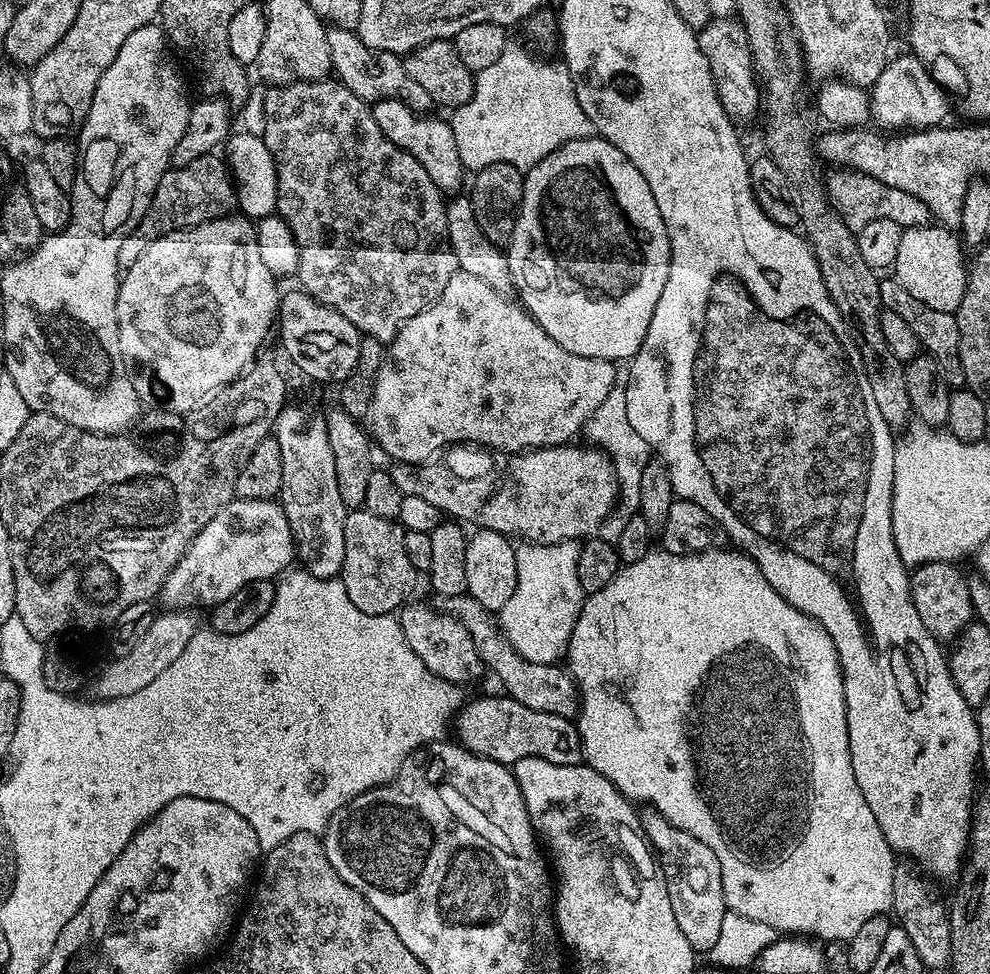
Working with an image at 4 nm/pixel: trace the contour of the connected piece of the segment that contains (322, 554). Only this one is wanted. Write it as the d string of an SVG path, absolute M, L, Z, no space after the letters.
M285 406L276 419L274 435L282 450L282 486L278 503L286 514L290 530L295 536L295 555L302 562L303 571L309 572L323 580L339 577L344 570L346 558L346 538L344 537L344 520L348 517L342 494L338 490L338 470L334 466L334 450L330 450L328 421L323 415L315 416L308 408Z

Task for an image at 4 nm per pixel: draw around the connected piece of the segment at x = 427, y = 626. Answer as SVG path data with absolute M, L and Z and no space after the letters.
M409 602L399 609L398 619L402 626L402 634L406 634L406 642L410 642L410 650L422 658L426 670L430 670L438 678L451 684L468 686L486 672L478 650L475 649L470 631L453 615L437 611L431 603L415 604Z

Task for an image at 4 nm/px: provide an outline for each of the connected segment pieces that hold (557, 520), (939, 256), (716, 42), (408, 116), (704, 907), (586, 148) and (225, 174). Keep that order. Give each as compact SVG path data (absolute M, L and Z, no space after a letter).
M569 442L566 444L555 444L549 448L533 448L531 450L525 450L522 452L510 452L508 453L512 460L508 460L508 476L496 476L496 480L500 480L500 490L508 484L516 486L514 490L514 500L494 500L494 512L482 512L484 514L484 520L488 522L488 525L484 527L486 530L494 530L498 534L509 538L517 538L516 536L521 536L519 539L524 542L531 542L534 544L557 544L563 540L574 540L577 542L583 541L585 538L591 537L596 534L600 528L600 524L603 522L608 515L612 514L616 505L617 499L619 497L619 486L616 482L615 468L612 465L611 458L607 453L600 450L600 448L595 446L585 446L586 448L579 448L579 443Z
M925 226L906 228L902 242L898 245L898 258L894 265L894 278L918 302L926 302L929 310L942 310L945 314L955 314L962 302L962 294L968 285L969 265L964 264L965 245L961 237L948 226Z
M710 19L708 24L698 32L700 49L710 64L710 74L718 90L718 98L733 121L748 120L759 113L762 108L762 89L752 68L752 51L746 38L746 30L739 19Z
M377 100L371 105L374 122L378 122L378 130L394 142L406 154L410 154L422 165L422 170L430 174L430 182L438 186L445 194L459 193L464 184L466 169L458 154L458 142L454 142L454 130L447 119L431 120L431 115L421 114L411 108L405 100Z
M644 810L639 817L644 836L652 845L660 870L664 873L670 906L674 906L674 919L678 921L682 934L686 934L686 942L690 942L693 952L707 954L710 946L718 942L726 911L718 858L714 858L714 850L710 850L706 842L698 842L698 838L694 838L694 834L686 834L686 830L678 830L678 826L670 823L661 812Z
M589 138L566 142L561 148L554 150L554 154L542 158L542 162L527 169L524 177L524 197L515 218L516 225L512 238L506 245L506 255L509 274L512 276L512 288L517 292L515 295L522 307L536 319L542 330L546 330L546 334L550 334L550 338L554 338L554 342L558 342L558 346L570 350L570 354L613 362L631 361L642 346L642 338L646 338L650 318L654 318L654 306L658 306L658 298L662 298L662 286L666 286L672 261L666 222L662 222L662 214L658 214L658 202L654 202L654 194L650 194L650 186L646 186L646 178L642 178L638 166L634 166L634 162L630 162L630 158L626 158L626 154L622 154L622 150L618 150L618 146L614 146L609 140Z
M213 154L194 158L194 162L181 168L169 167L154 190L154 198L146 214L136 224L126 242L122 242L122 250L118 250L121 269L127 270L134 266L134 262L138 262L138 254L142 254L142 250L146 250L150 242L171 232L180 232L183 228L192 228L196 224L204 224L208 220L227 216L233 208L234 185L223 155Z

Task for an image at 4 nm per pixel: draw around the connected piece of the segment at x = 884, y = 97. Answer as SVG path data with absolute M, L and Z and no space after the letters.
M905 54L889 59L888 65L878 74L870 89L871 119L877 120L884 130L923 130L945 123L950 97L940 83L926 70L926 66L914 55Z

